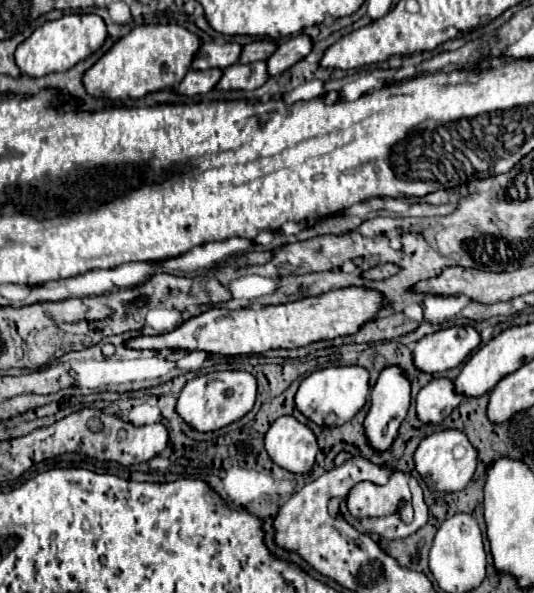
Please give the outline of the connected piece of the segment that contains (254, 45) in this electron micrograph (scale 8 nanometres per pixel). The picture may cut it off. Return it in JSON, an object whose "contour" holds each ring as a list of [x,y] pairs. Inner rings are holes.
{"contour":[[[252,41],[248,45],[242,47],[240,53],[240,63],[254,63],[254,61],[264,61],[268,59],[272,53],[276,51],[276,43],[274,41]]]}

